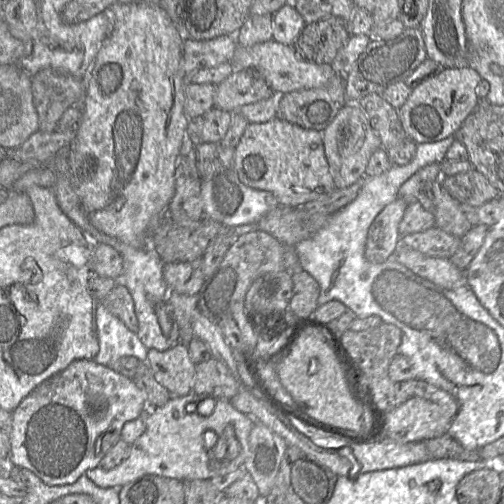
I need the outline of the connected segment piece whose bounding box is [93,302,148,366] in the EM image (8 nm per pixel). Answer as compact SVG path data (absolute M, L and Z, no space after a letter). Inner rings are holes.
M97 303L94 306L93 319L99 342L99 351L94 361L100 365L108 366L111 362L124 356L133 356L141 362L146 363L148 349L141 343L137 334L130 331L128 327L115 317L104 305Z

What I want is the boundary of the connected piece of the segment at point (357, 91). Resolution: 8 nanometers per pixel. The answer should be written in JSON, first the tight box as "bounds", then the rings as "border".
{"bounds":[345,27,427,103],"border":[[[420,27],[405,28],[400,35],[389,40],[373,37],[345,75],[347,102],[358,103],[369,94],[382,94],[388,86],[409,77],[425,59],[427,59],[427,51]]]}

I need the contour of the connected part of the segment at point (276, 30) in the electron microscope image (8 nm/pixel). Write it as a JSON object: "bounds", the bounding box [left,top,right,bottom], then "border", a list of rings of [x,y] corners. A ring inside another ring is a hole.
{"bounds":[272,1,306,45],"border":[[[292,1],[287,2],[273,14],[272,39],[283,44],[293,45],[306,23]]]}

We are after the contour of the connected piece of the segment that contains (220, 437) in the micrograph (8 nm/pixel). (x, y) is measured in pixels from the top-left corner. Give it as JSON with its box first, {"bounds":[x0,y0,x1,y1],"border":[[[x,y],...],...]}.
{"bounds":[85,391,254,488],"border":[[[193,391],[184,396],[173,396],[163,406],[150,407],[145,432],[130,445],[128,455],[118,466],[110,470],[97,466],[85,474],[101,488],[122,487],[144,475],[157,475],[180,481],[211,479],[243,466],[249,456],[249,435],[254,423],[251,416],[238,411],[228,399]]]}

